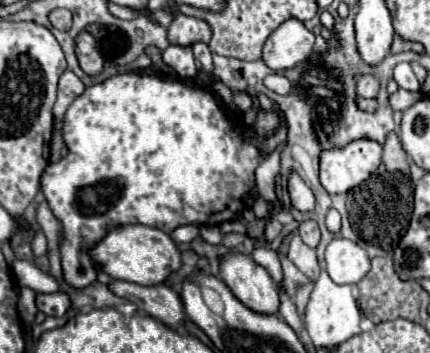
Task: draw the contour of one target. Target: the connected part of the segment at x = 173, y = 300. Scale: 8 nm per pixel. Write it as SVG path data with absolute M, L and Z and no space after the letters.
M110 281L108 289L134 303L138 309L142 307L148 315L178 327L184 323L184 307L180 301L180 295L166 287L166 285L138 285L138 283L128 283L128 281Z

